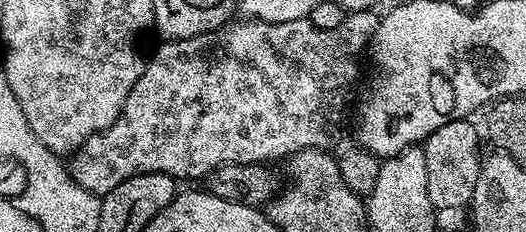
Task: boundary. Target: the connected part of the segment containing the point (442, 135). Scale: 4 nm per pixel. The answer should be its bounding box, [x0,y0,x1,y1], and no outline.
[421,119,484,210]

